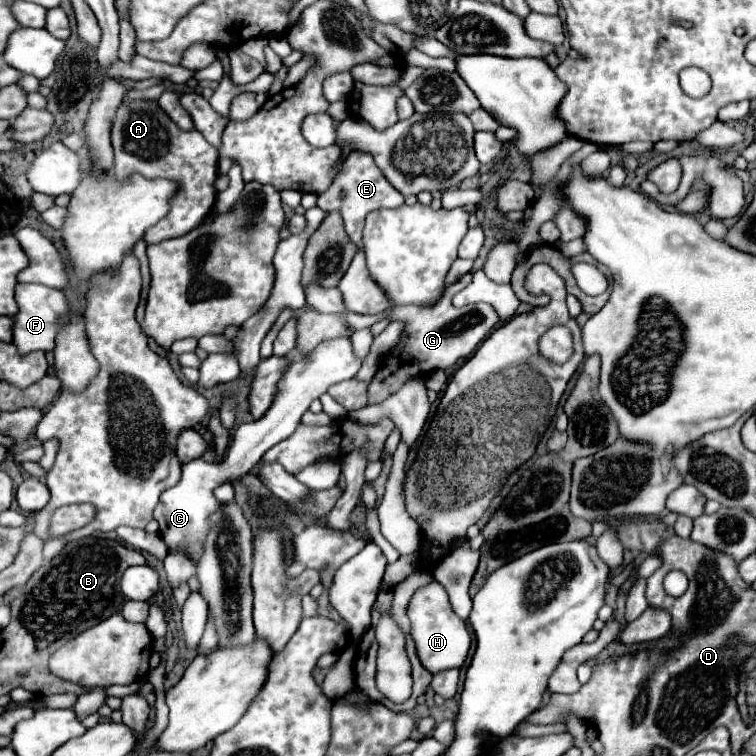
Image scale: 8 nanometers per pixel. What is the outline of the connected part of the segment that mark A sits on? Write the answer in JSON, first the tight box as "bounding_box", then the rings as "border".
{"bounding_box":[111,100,217,244],"border":[[[123,100],[111,126],[111,144],[115,152],[113,172],[117,178],[127,178],[129,174],[139,172],[145,178],[169,178],[181,184],[179,194],[171,200],[169,216],[145,232],[143,240],[147,244],[183,236],[211,212],[211,206],[215,204],[213,182],[217,178],[217,148],[213,148],[197,130],[185,132],[171,122],[171,118],[159,110],[157,100]]]}

